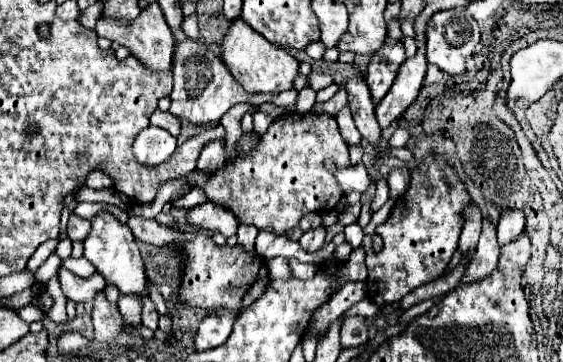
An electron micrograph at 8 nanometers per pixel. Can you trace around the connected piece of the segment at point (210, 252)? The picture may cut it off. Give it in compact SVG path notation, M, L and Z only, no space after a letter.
M129 216L127 226L131 228L133 236L149 242L149 244L183 244L187 262L183 268L183 288L181 288L181 300L189 302L191 306L205 308L209 312L215 312L217 308L229 308L235 316L239 316L241 310L245 310L255 298L263 294L263 290L269 284L265 260L261 260L255 252L245 252L241 246L219 248L211 238L205 234L181 234L173 232L155 220L147 220L143 216Z

